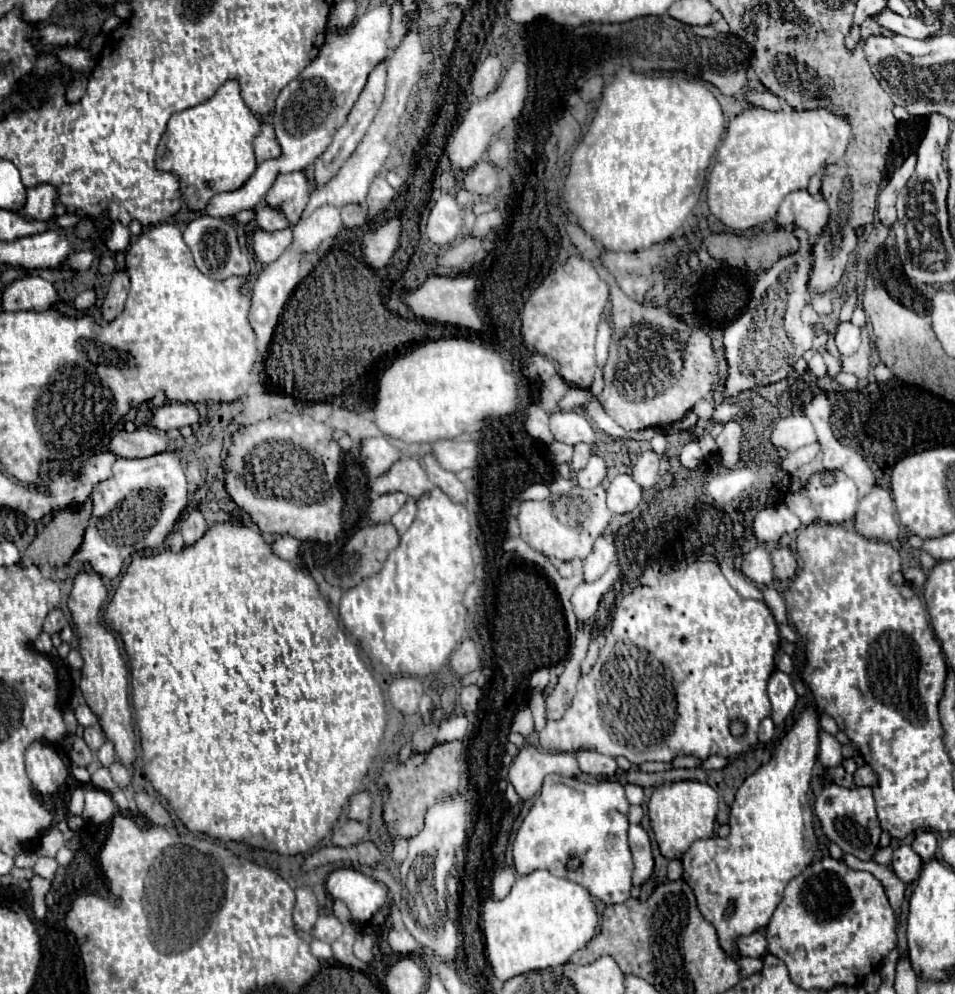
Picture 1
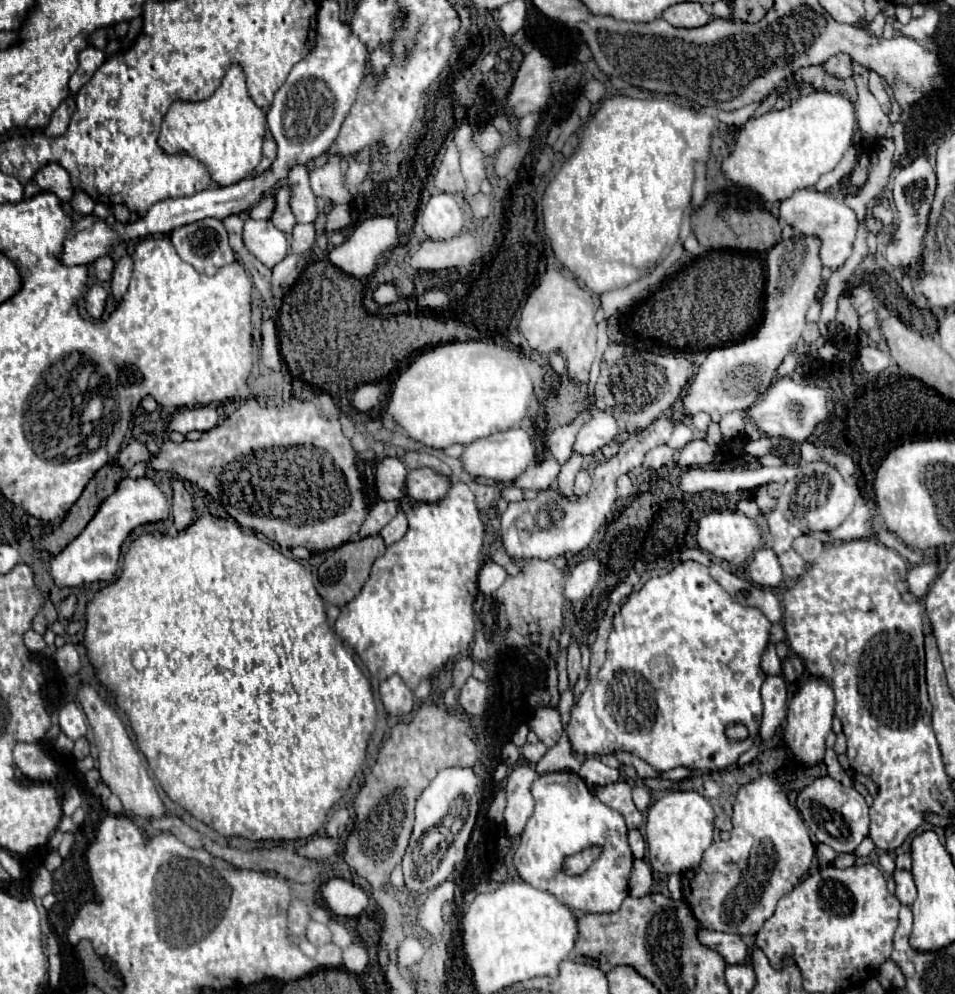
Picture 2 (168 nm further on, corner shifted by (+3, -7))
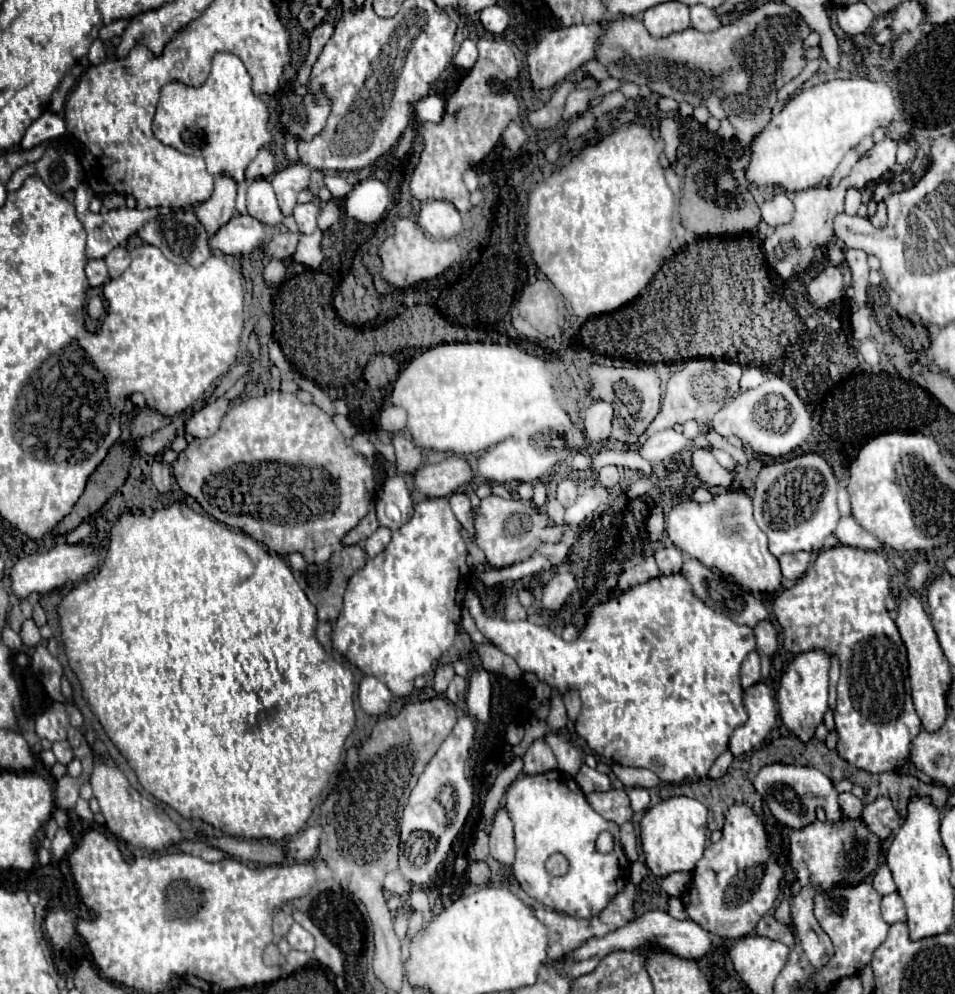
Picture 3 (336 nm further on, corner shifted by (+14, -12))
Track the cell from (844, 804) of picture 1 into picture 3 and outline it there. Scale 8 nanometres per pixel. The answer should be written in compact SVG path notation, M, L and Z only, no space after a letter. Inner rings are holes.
M770 764L764 766L758 776L754 778L754 788L766 804L770 806L776 820L792 830L802 830L808 824L816 822L816 810L822 808L826 812L826 822L836 824L842 820L842 804L838 800L838 792L828 776L824 776L816 768L808 766L784 766L784 764Z

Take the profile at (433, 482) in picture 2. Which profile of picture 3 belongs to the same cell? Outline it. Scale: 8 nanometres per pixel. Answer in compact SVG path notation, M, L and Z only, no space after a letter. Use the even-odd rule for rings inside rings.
M448 456L438 464L426 464L412 476L414 490L428 498L446 498L472 480L470 464L460 456Z

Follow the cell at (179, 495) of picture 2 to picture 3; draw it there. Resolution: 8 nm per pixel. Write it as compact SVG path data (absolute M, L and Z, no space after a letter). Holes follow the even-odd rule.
M154 462L152 464L152 482L154 482L154 486L156 486L156 490L160 492L160 494L168 494L170 492L170 468L168 468L168 464L164 464L164 462Z

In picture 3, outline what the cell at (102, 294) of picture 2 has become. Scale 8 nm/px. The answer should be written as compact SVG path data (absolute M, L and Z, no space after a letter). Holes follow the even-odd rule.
M92 296L92 298L88 300L88 316L90 316L92 320L98 320L98 318L102 316L102 312L104 312L102 300L100 300L98 296Z

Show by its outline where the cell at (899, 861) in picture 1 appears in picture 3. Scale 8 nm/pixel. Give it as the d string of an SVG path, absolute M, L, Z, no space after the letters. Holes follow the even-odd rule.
M898 892L886 894L882 898L882 918L888 924L896 924L896 922L904 922L906 920L906 908L904 908L904 902L902 902Z

